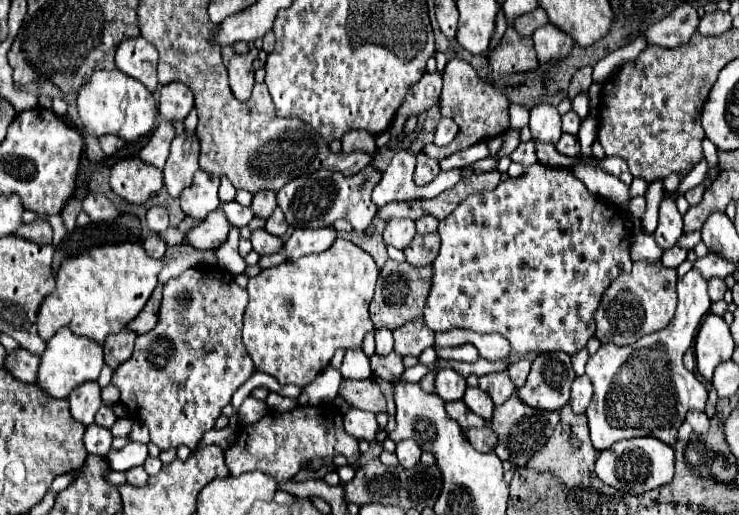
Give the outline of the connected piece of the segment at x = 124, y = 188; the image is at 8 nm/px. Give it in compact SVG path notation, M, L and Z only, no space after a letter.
M139 157L117 161L111 167L111 189L127 203L141 205L161 187L163 173L157 167L143 163Z

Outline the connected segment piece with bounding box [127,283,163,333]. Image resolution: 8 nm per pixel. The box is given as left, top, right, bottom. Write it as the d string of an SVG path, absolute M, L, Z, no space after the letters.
M159 283L153 291L153 295L149 297L145 309L127 325L131 331L135 333L149 333L151 329L155 329L157 325L157 315L159 315L159 305L163 299L163 283Z

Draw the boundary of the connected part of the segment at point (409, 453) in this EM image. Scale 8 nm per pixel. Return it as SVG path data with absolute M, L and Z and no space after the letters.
M399 441L397 443L397 449L395 449L395 455L401 463L401 467L405 469L411 469L419 463L419 457L421 457L421 449L419 445L415 445L415 441Z

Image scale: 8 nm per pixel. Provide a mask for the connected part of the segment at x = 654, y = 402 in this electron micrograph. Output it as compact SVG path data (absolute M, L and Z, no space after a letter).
M689 271L679 279L677 295L677 313L665 329L641 337L635 345L627 347L605 343L589 357L585 375L593 383L593 399L587 407L587 419L591 443L597 451L631 437L655 437L673 447L685 413L689 409L705 409L707 387L683 367L681 359L691 347L703 317L709 313L707 281L697 271Z

